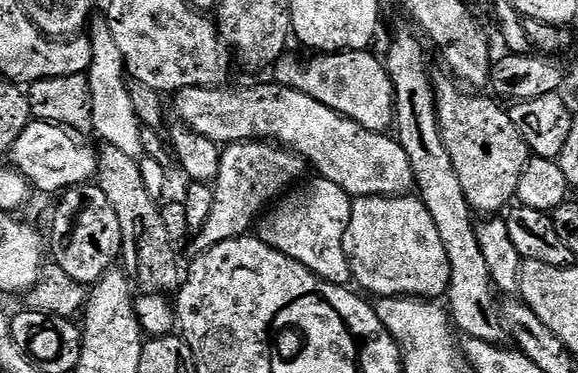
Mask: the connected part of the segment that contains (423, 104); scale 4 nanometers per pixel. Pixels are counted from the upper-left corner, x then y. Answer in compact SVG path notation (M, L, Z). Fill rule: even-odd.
M402 33L384 53L384 64L394 84L394 124L396 140L408 154L412 163L414 189L418 200L428 207L428 215L440 231L440 241L448 254L449 287L446 292L448 312L459 334L466 333L469 339L480 339L493 345L502 345L507 340L502 322L502 306L499 294L488 275L480 242L476 240L476 217L468 199L464 199L464 187L452 167L448 147L440 135L438 104L434 98L434 81L426 70L426 57L422 54L423 42L410 33Z

